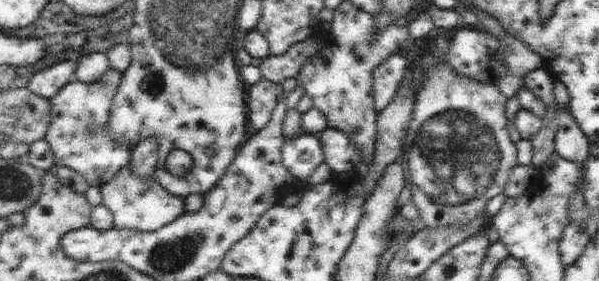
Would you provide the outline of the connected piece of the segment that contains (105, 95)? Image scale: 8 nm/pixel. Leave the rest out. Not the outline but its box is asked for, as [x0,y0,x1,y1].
[45,68,135,187]

